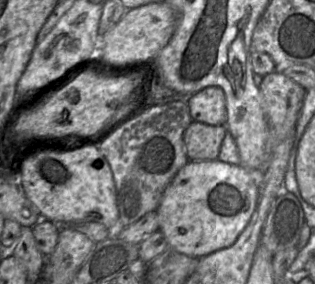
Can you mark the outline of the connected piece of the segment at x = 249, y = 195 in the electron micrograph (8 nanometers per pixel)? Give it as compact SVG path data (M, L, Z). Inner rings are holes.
M217 160L188 161L166 187L156 209L159 229L168 248L200 259L215 251L232 246L249 223L258 202L258 181L254 172Z

